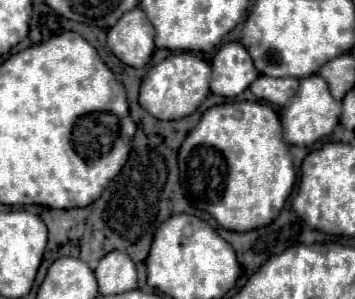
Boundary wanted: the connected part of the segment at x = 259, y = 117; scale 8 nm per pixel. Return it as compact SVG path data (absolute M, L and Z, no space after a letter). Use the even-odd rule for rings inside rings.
M223 103L207 109L197 123L197 127L187 135L179 149L179 169L181 169L181 187L187 199L201 211L213 215L213 219L231 231L251 231L265 227L275 219L285 205L293 185L295 169L289 147L283 141L283 131L277 113L267 103Z

